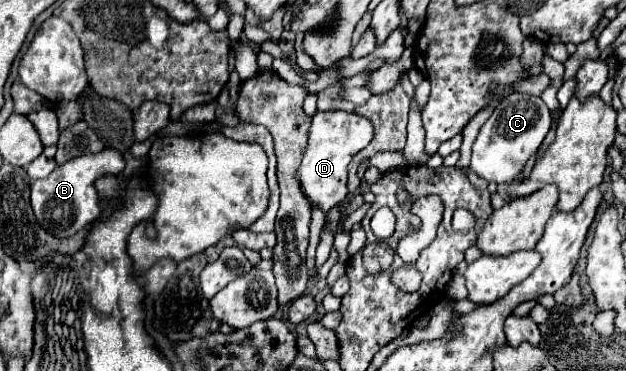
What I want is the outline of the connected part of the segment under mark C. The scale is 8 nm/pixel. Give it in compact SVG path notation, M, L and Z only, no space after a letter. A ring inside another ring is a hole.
M514 93L510 99L504 99L490 119L482 125L474 145L472 145L472 171L476 171L486 181L494 183L512 183L518 179L526 161L542 145L550 129L550 111L540 97L528 93Z

